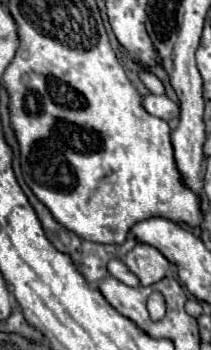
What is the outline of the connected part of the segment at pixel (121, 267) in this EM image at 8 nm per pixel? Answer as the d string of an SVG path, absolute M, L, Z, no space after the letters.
M111 259L109 265L107 265L107 271L109 271L115 279L123 281L123 283L129 285L129 287L137 287L137 285L139 285L139 279L137 279L137 277L127 269L127 265L125 265L123 261L119 261L119 259Z

